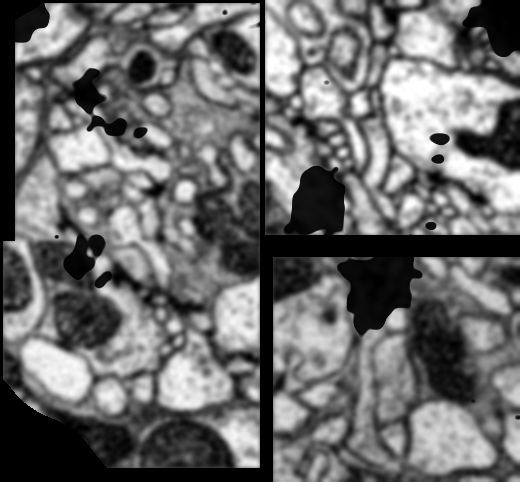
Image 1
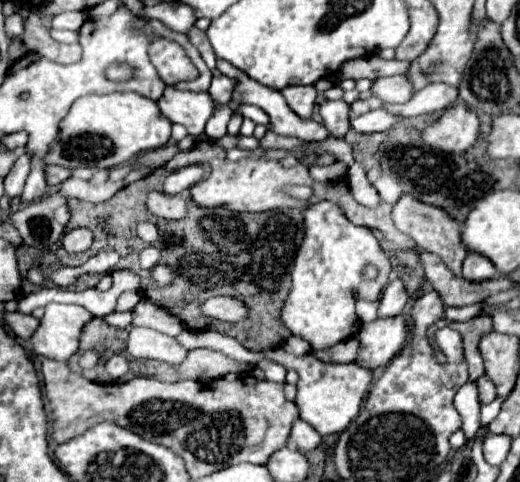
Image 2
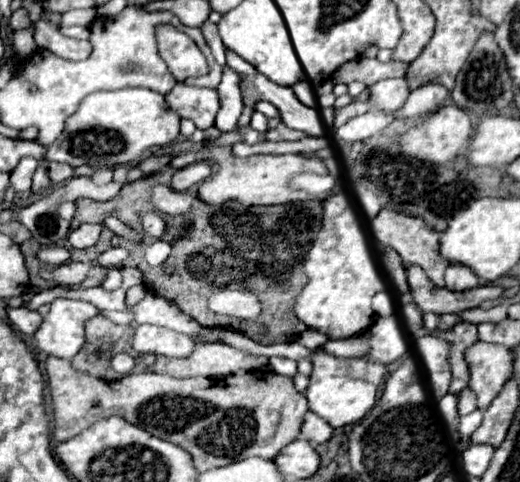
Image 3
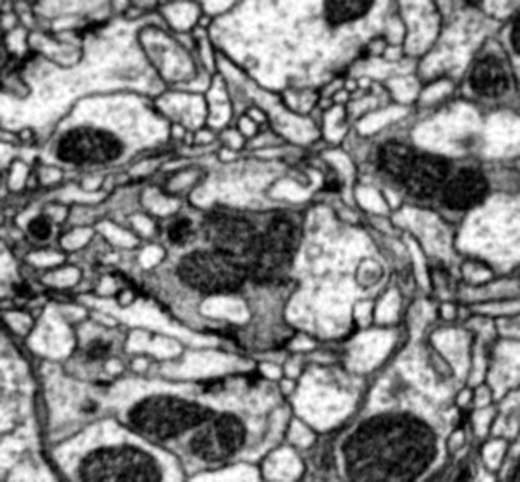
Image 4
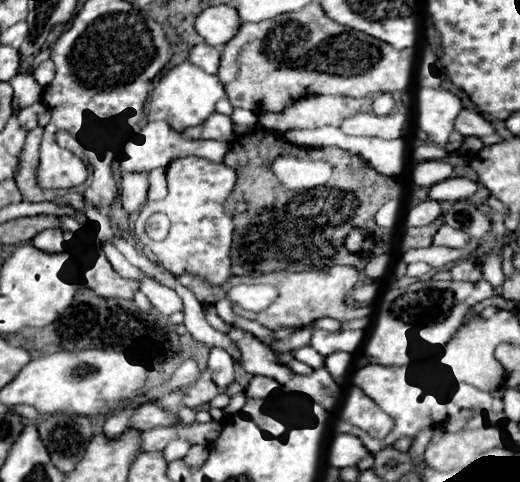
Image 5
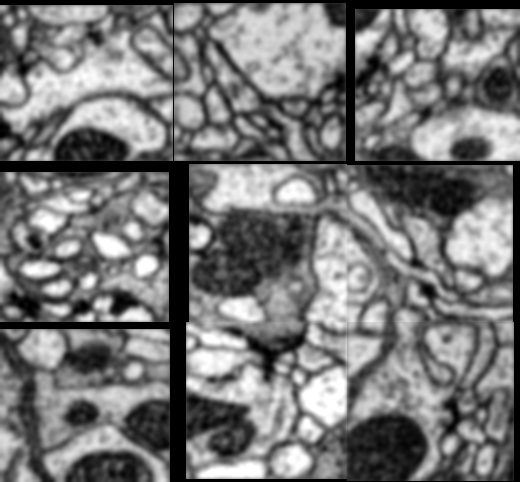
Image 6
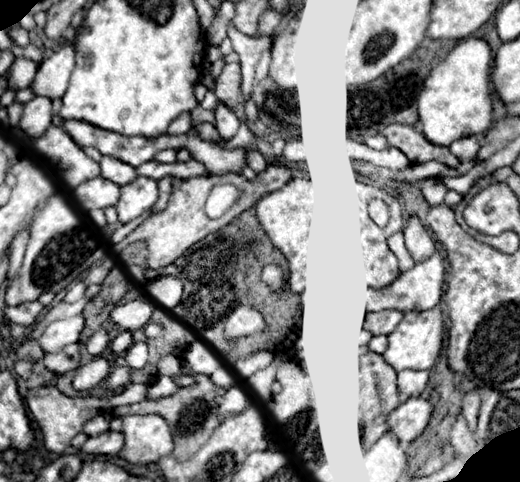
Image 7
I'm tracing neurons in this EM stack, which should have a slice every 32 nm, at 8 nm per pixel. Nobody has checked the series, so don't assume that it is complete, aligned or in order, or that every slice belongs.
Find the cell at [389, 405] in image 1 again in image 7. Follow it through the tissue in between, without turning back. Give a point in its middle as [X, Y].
[416, 147]

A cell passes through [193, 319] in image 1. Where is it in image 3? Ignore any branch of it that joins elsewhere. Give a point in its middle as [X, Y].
[311, 339]

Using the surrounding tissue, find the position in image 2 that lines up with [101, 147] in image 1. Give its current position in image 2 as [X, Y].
[74, 311]

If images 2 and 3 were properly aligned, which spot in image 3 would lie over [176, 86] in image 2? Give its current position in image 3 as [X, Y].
[186, 81]

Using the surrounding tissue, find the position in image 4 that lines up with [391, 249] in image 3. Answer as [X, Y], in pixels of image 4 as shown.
[411, 239]

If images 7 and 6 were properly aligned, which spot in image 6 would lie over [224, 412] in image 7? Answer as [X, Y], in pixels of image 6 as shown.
[115, 374]

